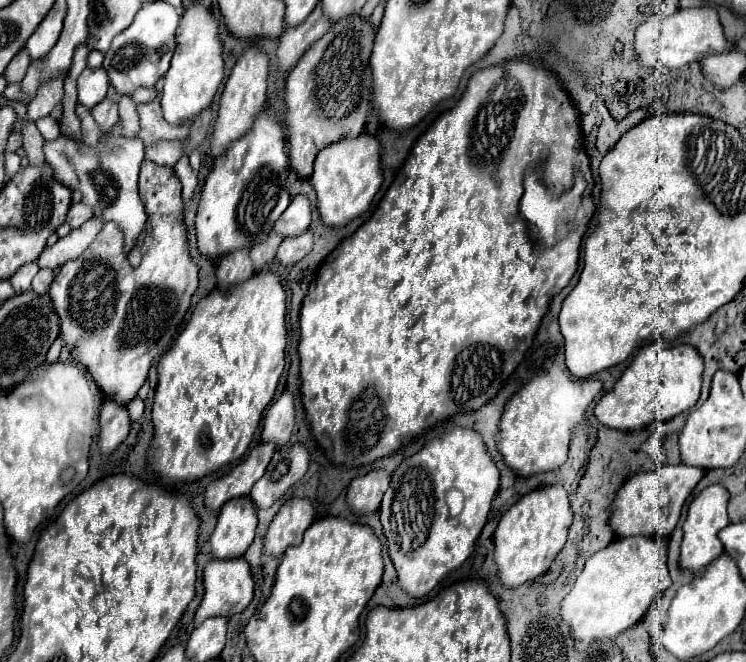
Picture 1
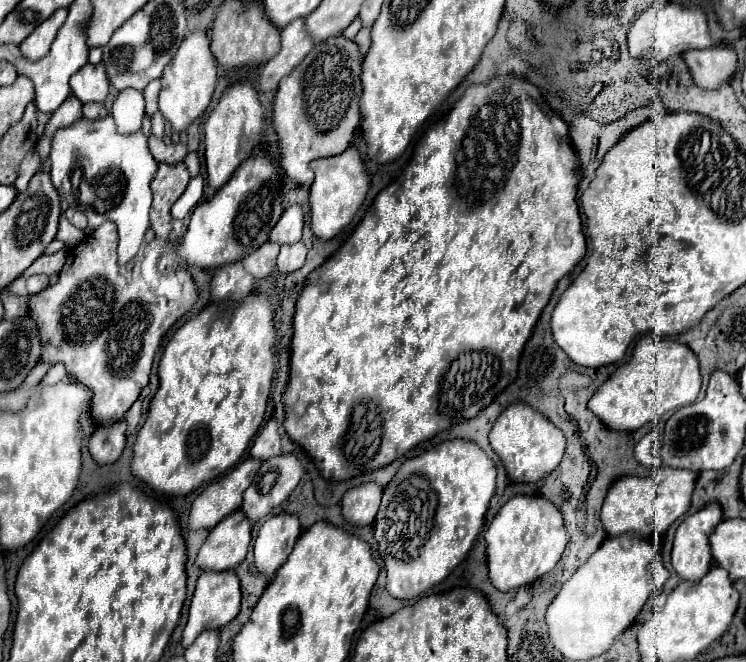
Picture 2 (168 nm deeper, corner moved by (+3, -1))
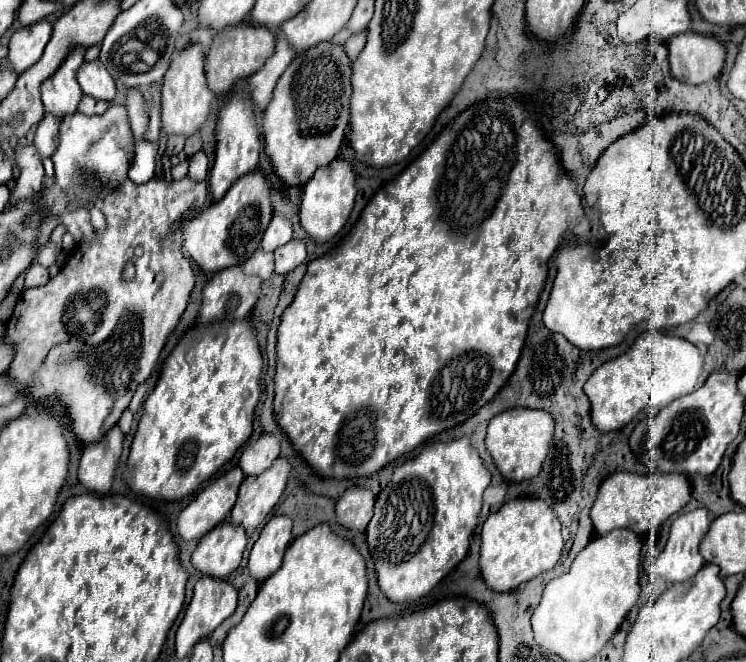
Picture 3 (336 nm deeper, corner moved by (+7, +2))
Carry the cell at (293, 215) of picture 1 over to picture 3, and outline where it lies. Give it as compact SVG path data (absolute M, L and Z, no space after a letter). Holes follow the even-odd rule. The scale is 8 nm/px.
M274 215L262 237L262 249L274 251L276 247L288 243L290 239L292 239L292 223L286 217Z

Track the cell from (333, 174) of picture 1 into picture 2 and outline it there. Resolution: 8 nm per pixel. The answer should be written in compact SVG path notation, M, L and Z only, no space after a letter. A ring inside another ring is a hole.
M350 146L340 156L328 156L328 158L312 160L310 168L316 174L312 188L310 188L312 232L320 240L330 240L352 222L354 214L362 206L362 202L370 190L370 176L366 174L360 150L356 146Z

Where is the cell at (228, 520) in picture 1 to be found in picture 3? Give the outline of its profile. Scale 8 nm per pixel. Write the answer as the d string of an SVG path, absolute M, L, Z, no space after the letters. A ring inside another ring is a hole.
M224 521L200 539L192 553L192 565L202 575L226 579L240 565L244 547L244 529Z

